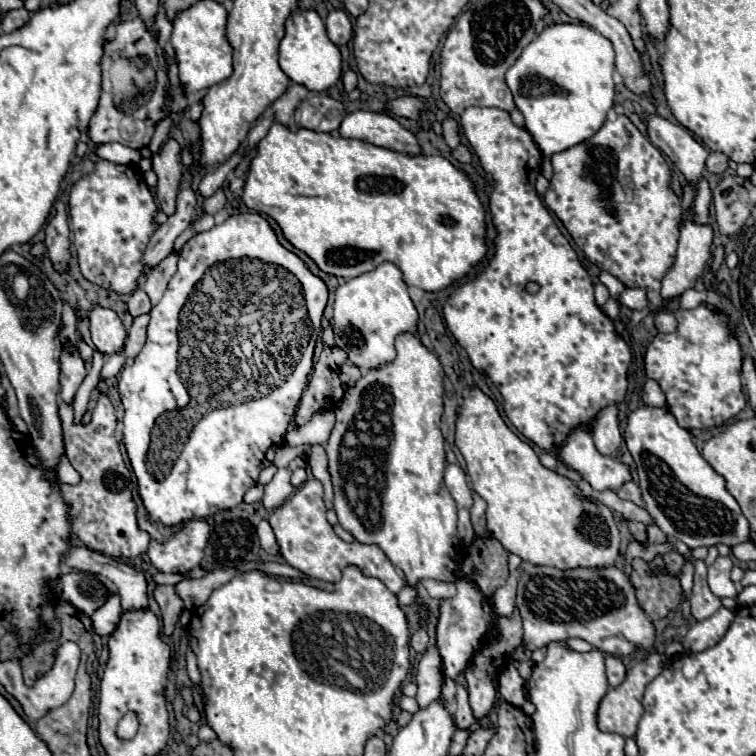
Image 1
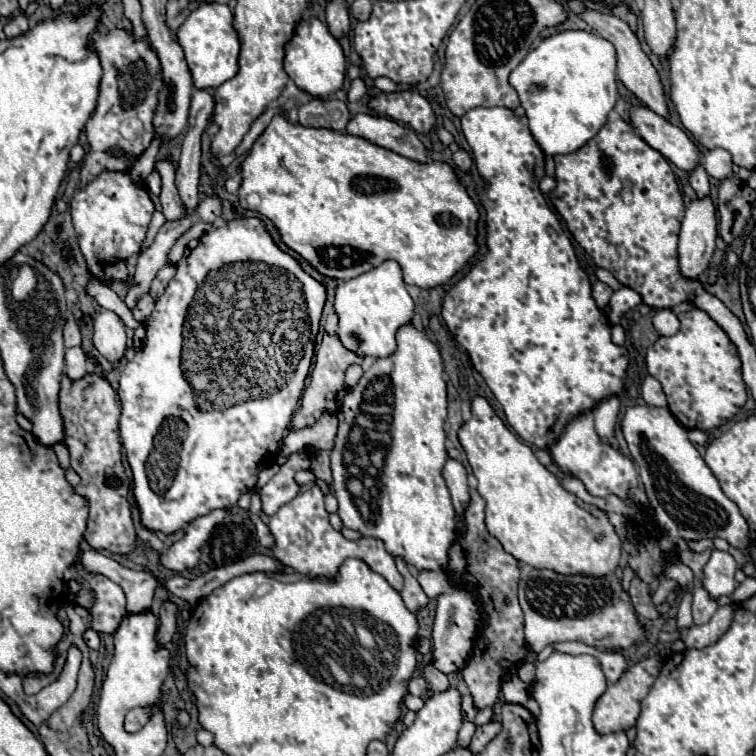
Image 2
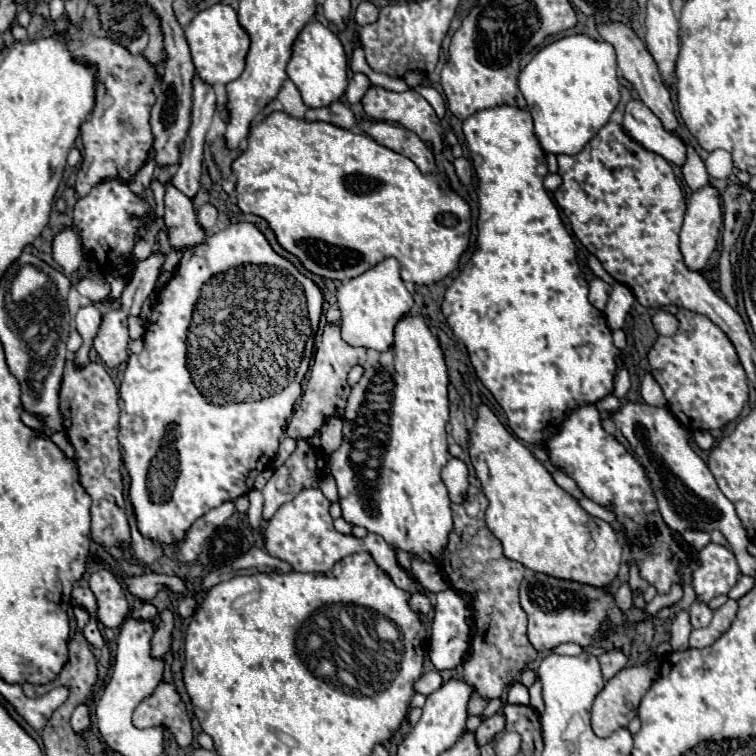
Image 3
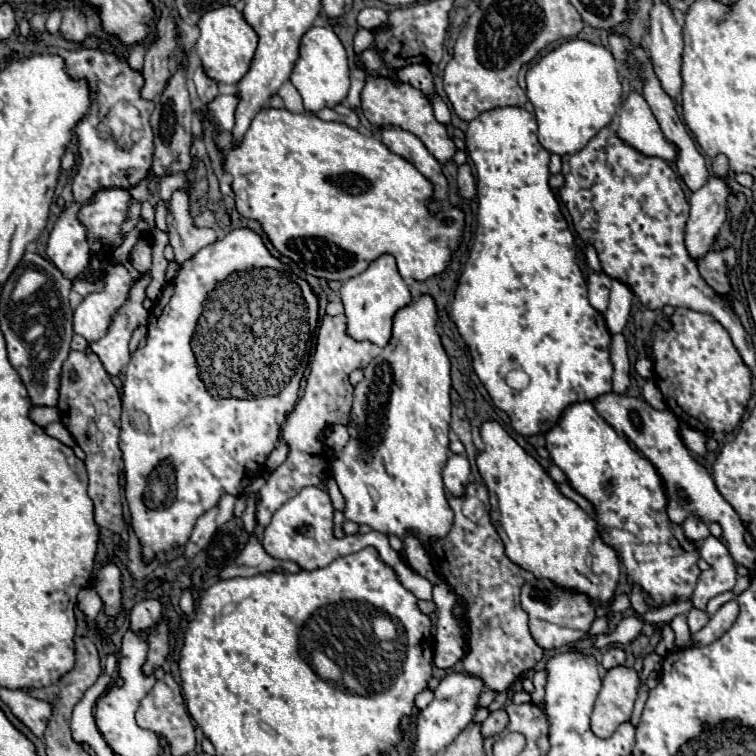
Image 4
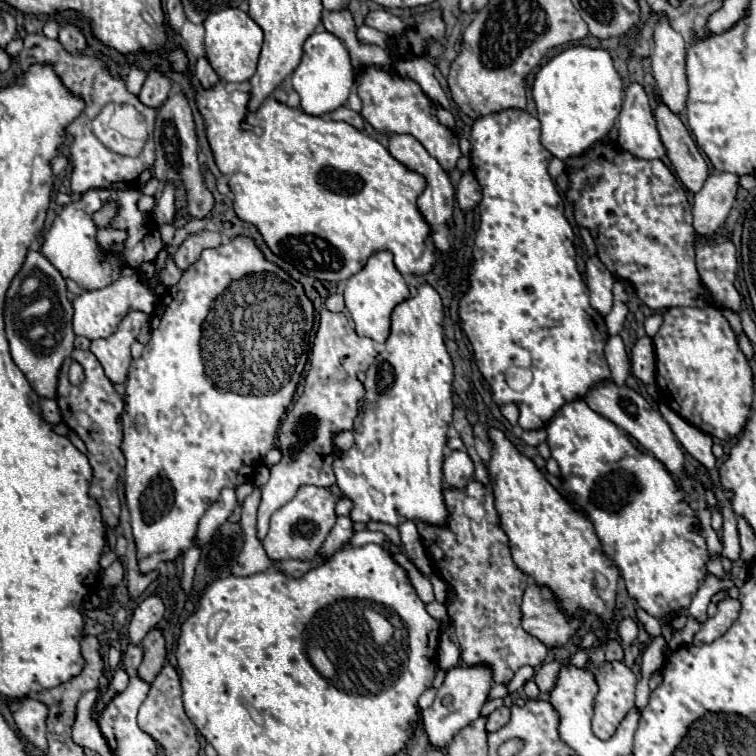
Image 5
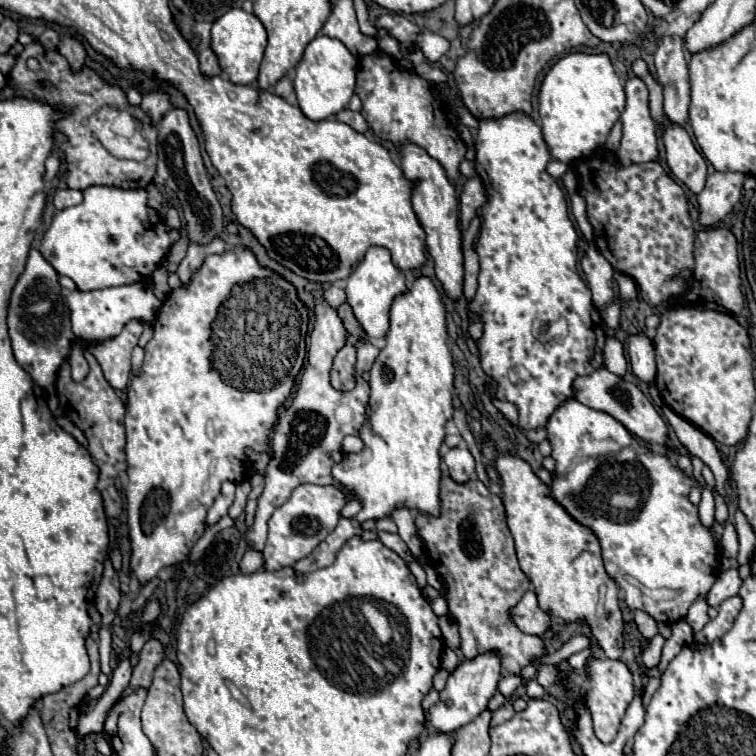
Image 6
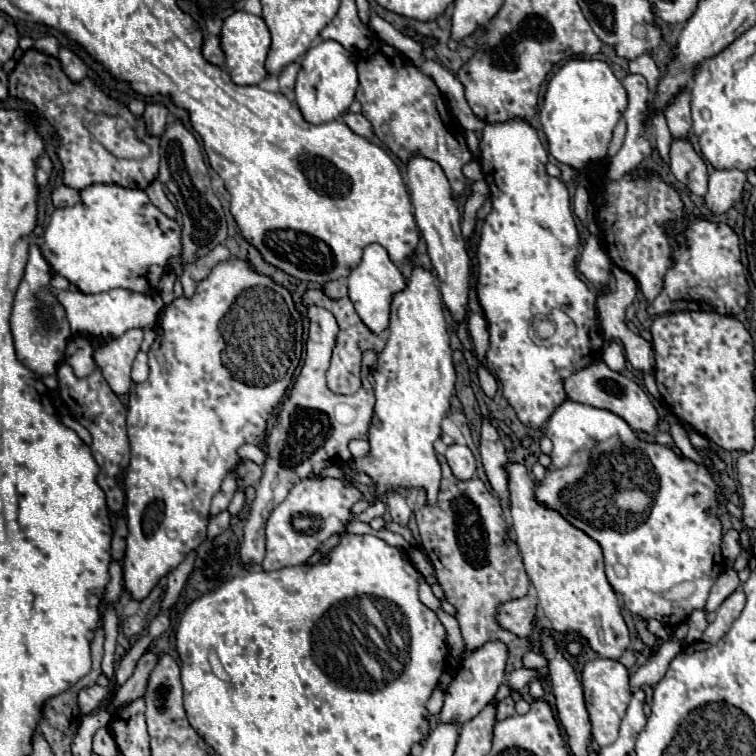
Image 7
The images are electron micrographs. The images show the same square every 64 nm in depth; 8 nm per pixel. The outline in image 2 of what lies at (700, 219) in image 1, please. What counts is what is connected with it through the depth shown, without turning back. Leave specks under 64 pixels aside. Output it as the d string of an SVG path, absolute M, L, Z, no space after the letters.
M698 166L694 172L690 172L690 184L696 190L698 198L706 198L710 194L710 184L708 184L708 174L702 166Z

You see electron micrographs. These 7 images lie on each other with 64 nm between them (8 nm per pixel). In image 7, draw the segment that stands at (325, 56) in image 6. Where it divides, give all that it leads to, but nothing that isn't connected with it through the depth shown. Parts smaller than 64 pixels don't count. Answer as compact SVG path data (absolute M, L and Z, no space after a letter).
M322 40L312 46L300 64L300 72L296 78L296 104L310 124L324 124L330 120L338 120L354 100L358 88L356 64L348 50L336 40Z

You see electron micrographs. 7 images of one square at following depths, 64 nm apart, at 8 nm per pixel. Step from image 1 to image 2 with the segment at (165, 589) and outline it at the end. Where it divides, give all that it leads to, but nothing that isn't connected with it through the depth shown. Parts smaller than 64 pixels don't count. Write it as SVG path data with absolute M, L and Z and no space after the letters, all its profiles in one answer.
M164 602L160 608L160 626L158 626L158 642L164 646L166 642L172 640L174 632L176 632L176 612L178 606L174 602Z

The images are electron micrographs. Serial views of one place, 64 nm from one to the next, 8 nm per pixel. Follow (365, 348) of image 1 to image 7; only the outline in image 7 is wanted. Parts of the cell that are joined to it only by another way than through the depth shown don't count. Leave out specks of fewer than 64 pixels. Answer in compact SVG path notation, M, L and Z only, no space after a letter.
M370 244L368 248L364 248L362 262L348 276L348 298L352 300L360 320L374 334L382 334L388 328L388 314L390 314L392 296L396 292L402 292L404 288L406 288L406 280L404 280L402 272L388 258L388 252L380 244Z

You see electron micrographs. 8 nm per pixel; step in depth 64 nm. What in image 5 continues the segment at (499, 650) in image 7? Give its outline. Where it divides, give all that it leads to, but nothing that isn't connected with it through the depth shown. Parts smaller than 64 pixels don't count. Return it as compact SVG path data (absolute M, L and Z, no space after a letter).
M456 666L446 672L446 678L436 692L434 704L420 712L422 728L428 736L430 746L434 746L434 748L448 746L448 742L452 740L452 736L456 736L456 732L460 732L460 728L468 726L472 720L476 720L480 716L480 708L484 706L488 690L490 690L490 682L492 682L492 672L488 672L488 668L484 668L484 666L480 666L480 668Z

